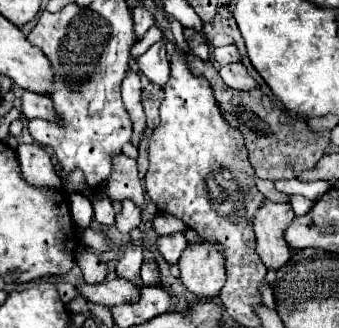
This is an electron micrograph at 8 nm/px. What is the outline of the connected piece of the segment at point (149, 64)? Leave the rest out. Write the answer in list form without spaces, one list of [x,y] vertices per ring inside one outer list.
[[[156,42],[154,46],[150,46],[138,60],[136,60],[138,68],[142,70],[142,74],[158,84],[158,86],[164,86],[166,80],[170,78],[170,60],[166,56],[166,48],[164,48],[164,42]]]

